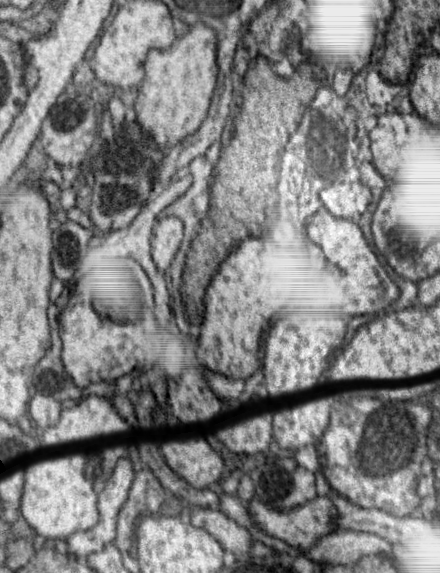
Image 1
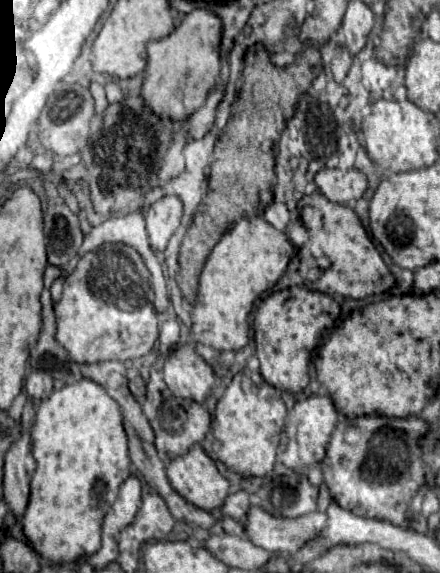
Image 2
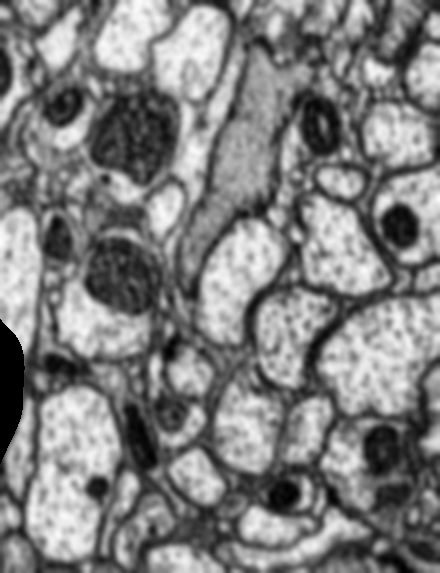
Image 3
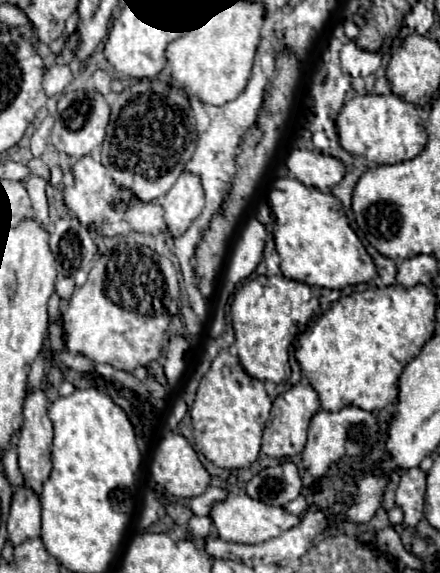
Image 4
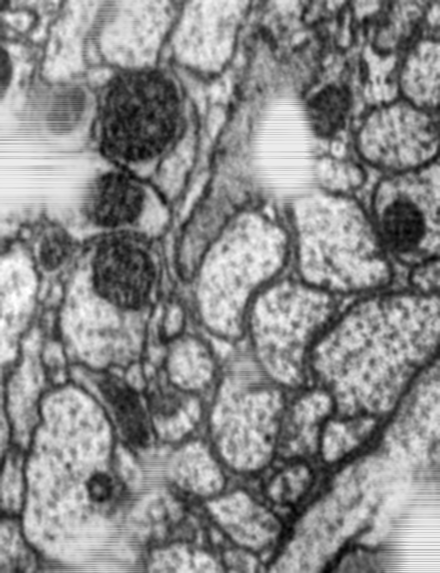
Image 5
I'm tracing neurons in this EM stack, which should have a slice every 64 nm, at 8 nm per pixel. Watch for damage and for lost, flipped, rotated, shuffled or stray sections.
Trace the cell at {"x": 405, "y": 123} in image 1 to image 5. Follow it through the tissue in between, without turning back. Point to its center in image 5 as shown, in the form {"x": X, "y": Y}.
{"x": 397, "y": 137}

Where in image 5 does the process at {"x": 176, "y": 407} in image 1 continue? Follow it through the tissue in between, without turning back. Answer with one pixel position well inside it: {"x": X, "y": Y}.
{"x": 190, "y": 367}

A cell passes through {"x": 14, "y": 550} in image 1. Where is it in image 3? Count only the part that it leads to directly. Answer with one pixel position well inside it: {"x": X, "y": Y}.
{"x": 20, "y": 563}

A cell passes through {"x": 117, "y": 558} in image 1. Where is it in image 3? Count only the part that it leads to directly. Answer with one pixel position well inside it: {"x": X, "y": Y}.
{"x": 107, "y": 572}

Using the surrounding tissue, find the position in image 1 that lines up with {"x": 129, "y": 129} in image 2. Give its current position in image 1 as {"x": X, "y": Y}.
{"x": 132, "y": 138}

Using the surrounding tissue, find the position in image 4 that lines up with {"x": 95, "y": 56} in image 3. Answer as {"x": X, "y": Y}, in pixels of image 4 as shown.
{"x": 106, "y": 61}

